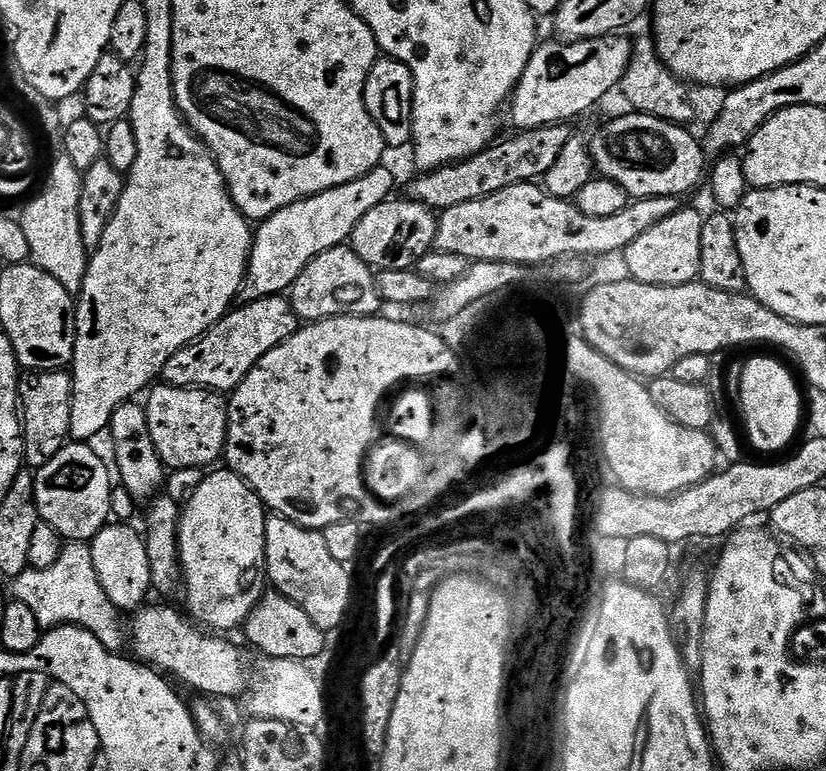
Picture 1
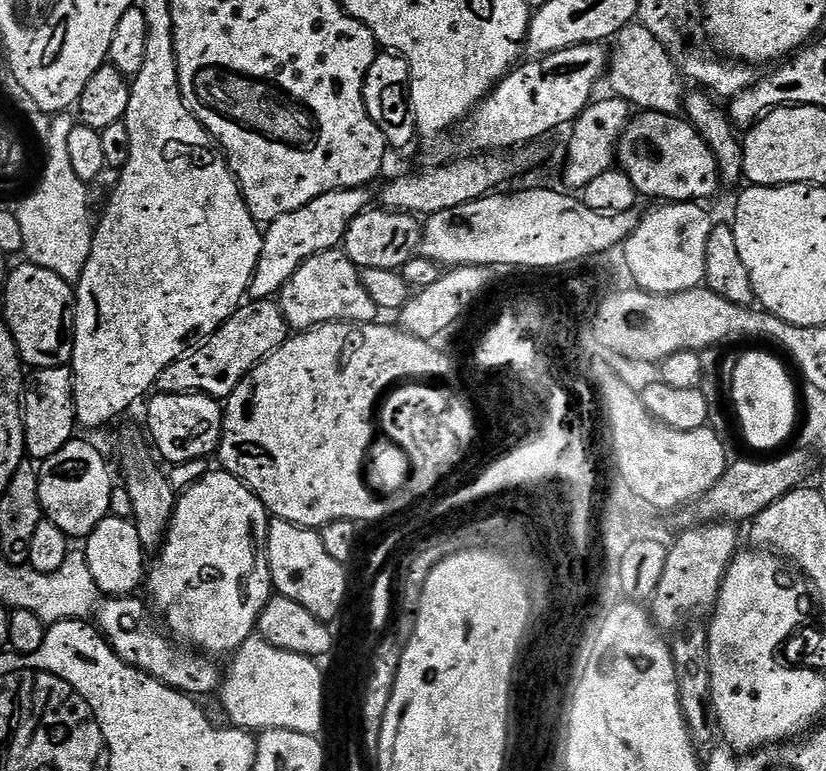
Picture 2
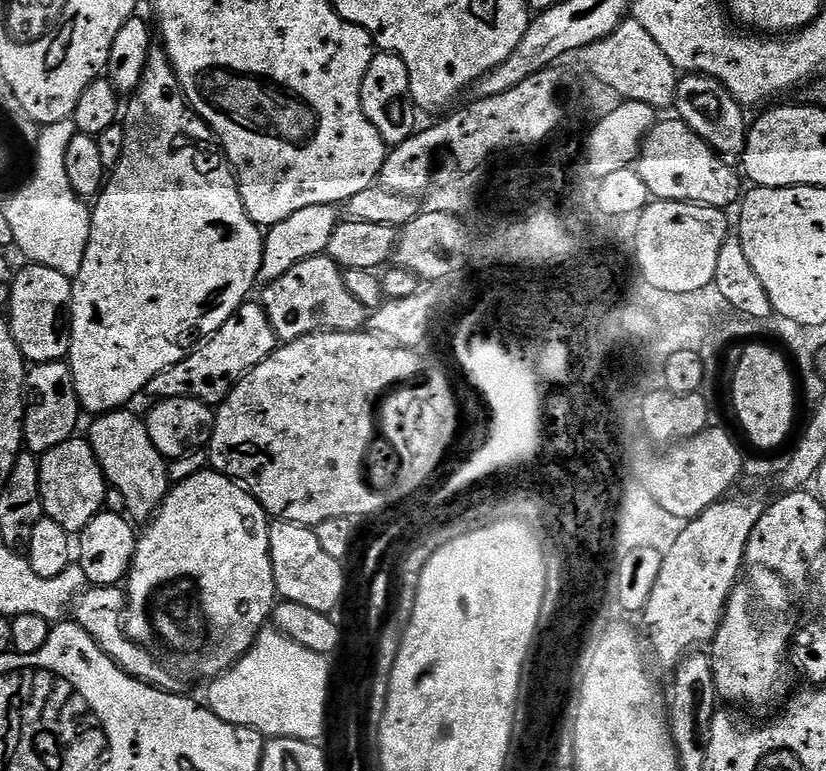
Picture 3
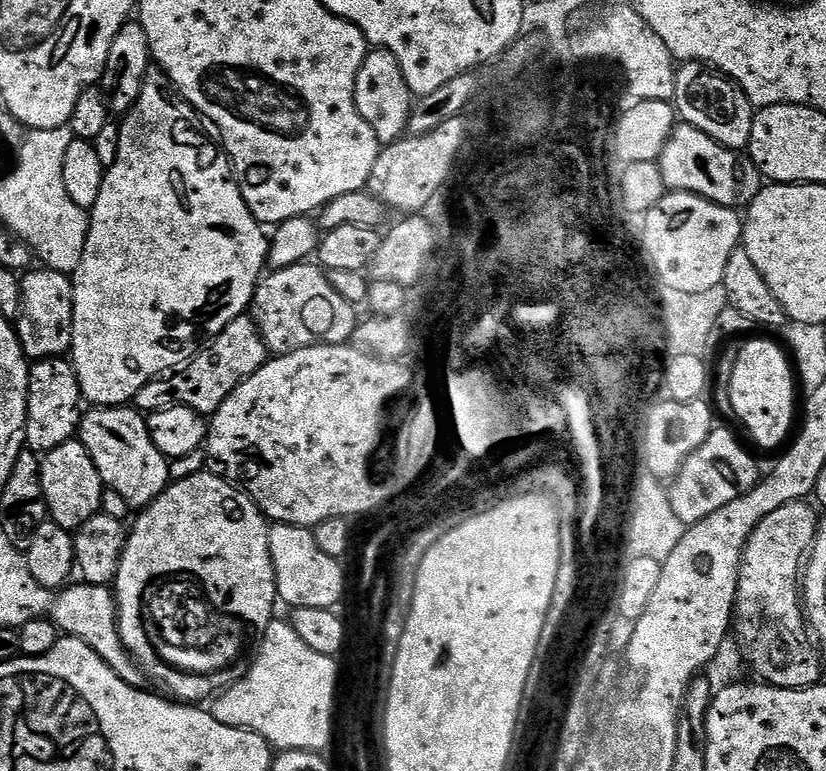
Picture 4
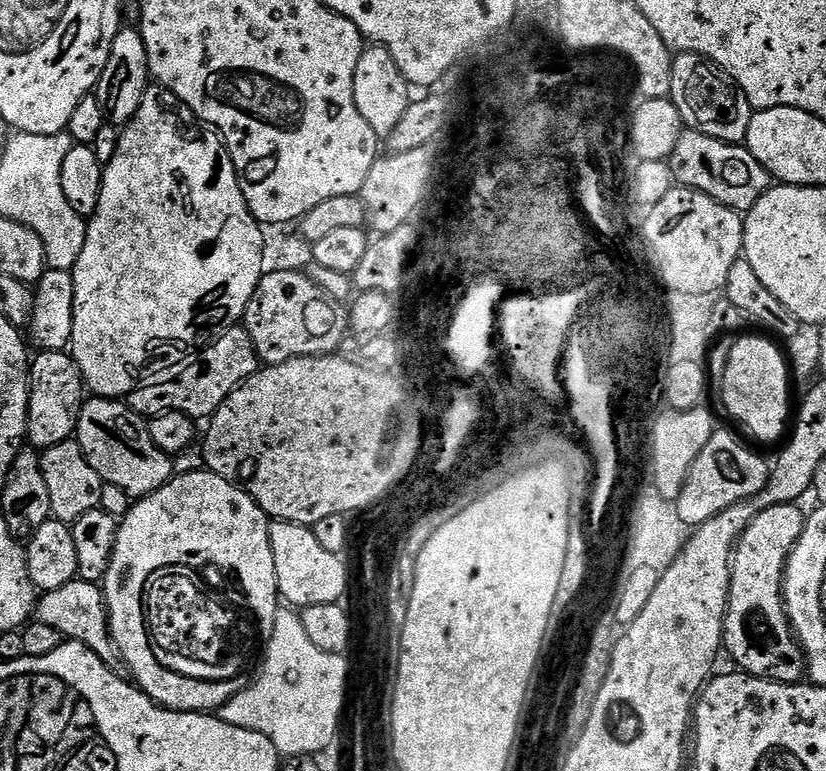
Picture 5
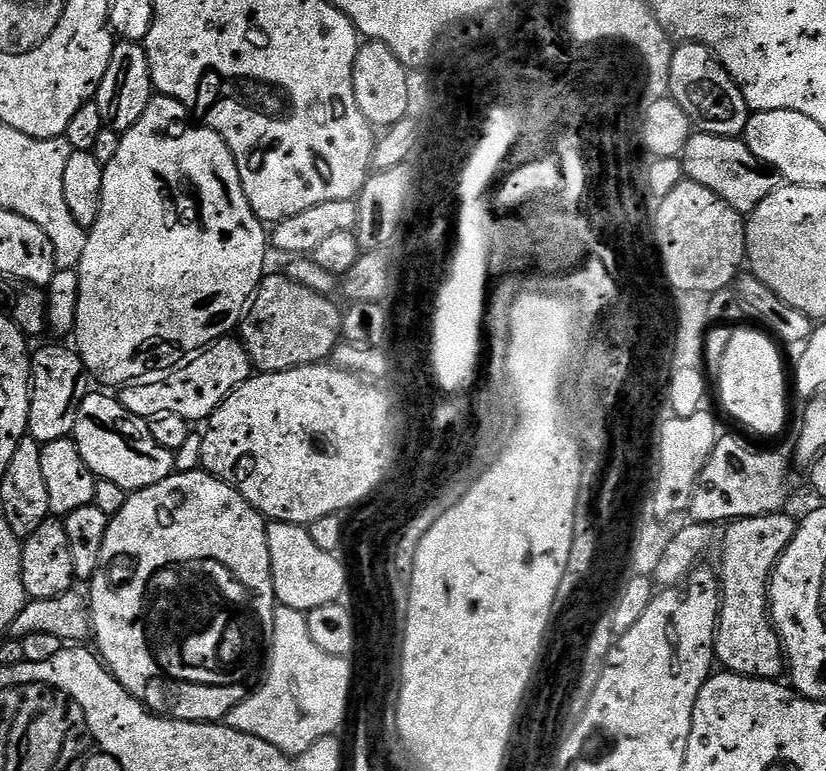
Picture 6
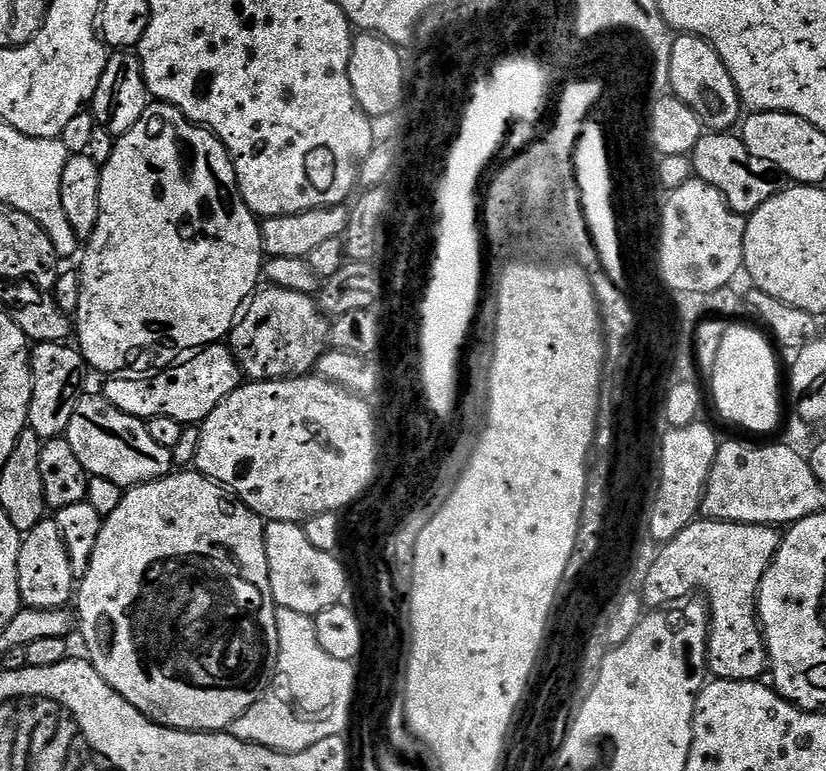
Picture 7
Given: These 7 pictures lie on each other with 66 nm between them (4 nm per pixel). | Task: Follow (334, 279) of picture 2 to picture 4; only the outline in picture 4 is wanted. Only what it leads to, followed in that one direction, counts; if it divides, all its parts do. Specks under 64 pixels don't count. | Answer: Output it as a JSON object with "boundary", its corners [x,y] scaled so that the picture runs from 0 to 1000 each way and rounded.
{"boundary":[[[364,340],[326,351],[305,383],[303,409],[329,462],[345,462],[381,446],[419,446],[430,437],[432,401],[400,366],[386,341]]]}

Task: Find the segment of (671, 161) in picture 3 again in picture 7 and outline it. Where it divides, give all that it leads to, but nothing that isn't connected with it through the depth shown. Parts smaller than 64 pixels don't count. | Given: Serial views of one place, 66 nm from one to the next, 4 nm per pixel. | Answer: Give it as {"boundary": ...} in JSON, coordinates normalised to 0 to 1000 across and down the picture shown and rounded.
{"boundary":[[[868,171],[849,175],[835,198],[838,220],[841,232],[868,244],[889,274],[909,278],[916,275],[933,254],[949,248],[952,230],[927,209],[913,205],[913,200],[903,195],[900,180],[895,175],[886,175],[891,174]]]}

